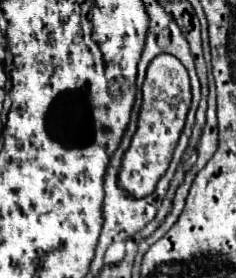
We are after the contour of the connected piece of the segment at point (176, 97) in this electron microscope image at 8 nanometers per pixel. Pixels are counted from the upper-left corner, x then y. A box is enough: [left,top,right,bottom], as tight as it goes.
[118,54,190,198]

